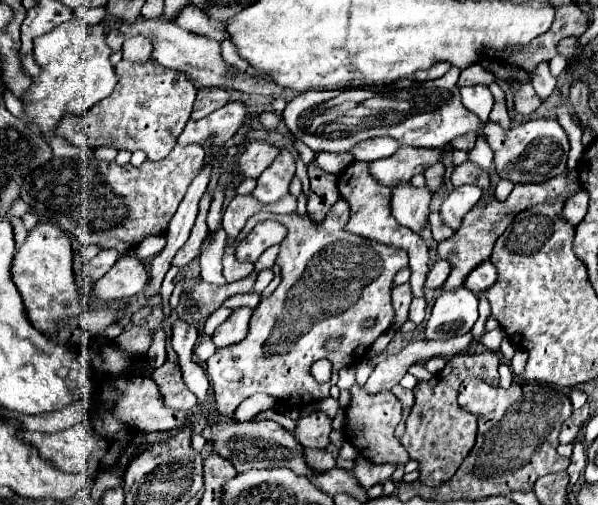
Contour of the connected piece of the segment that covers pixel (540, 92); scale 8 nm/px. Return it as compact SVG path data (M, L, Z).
M549 62L537 64L537 68L533 70L533 76L531 76L531 86L535 88L535 92L541 100L547 100L551 96L551 92L555 90L555 78L549 72Z

